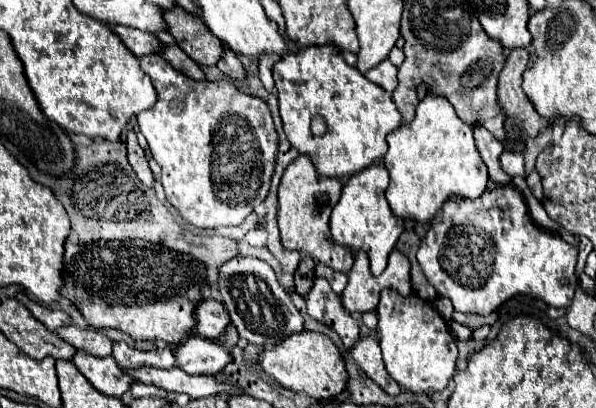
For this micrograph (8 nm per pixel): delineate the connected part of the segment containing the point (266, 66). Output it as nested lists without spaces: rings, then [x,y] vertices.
[[[262,56],[262,60],[258,62],[258,70],[260,70],[260,80],[264,84],[266,90],[274,90],[274,78],[272,78],[272,66],[280,60],[280,56]]]

